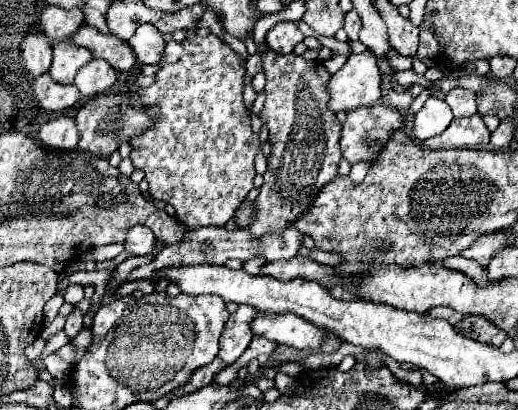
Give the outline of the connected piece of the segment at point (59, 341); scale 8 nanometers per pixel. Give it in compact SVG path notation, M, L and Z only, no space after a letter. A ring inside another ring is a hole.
M60 331L59 333L54 335L52 338L50 338L46 342L46 347L45 347L42 355L40 355L40 357L38 357L38 358L41 360L44 360L47 356L49 356L54 351L56 351L57 349L66 345L69 342L70 342L70 340L69 340L68 336L66 335L66 333L64 331Z

